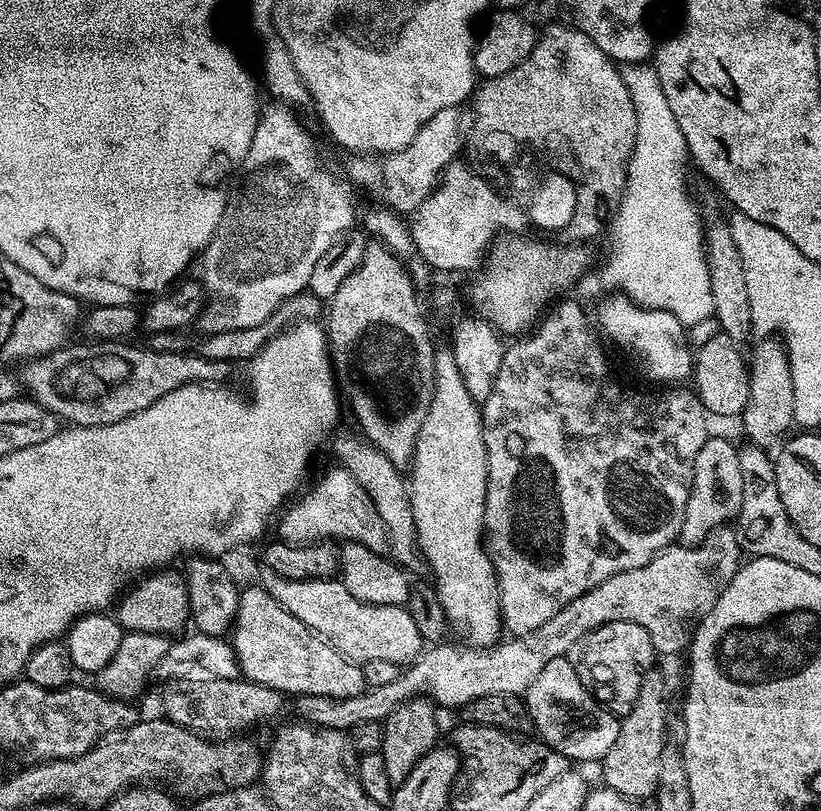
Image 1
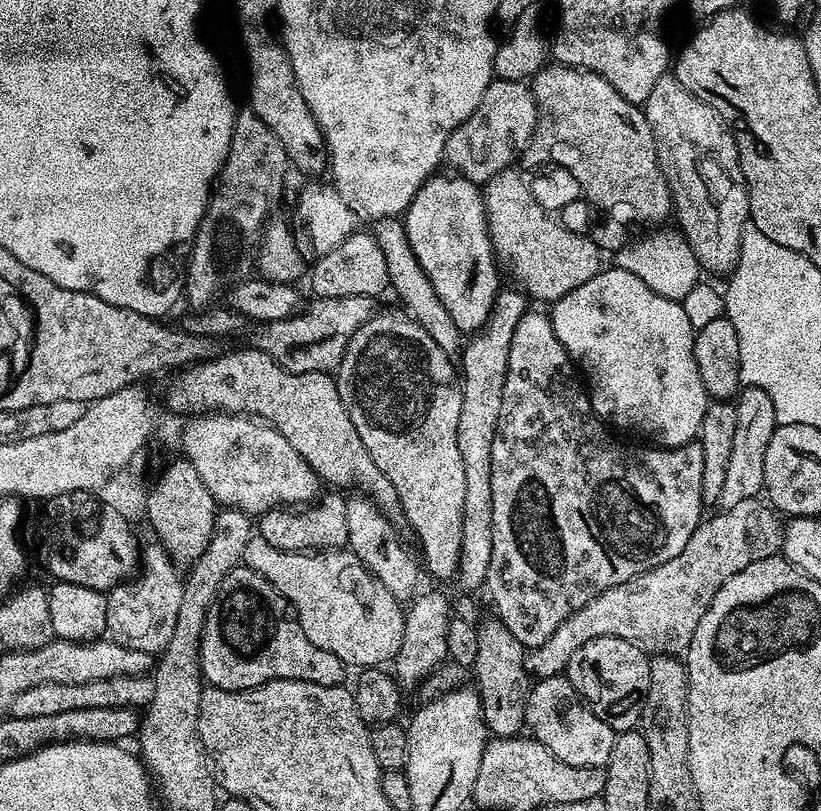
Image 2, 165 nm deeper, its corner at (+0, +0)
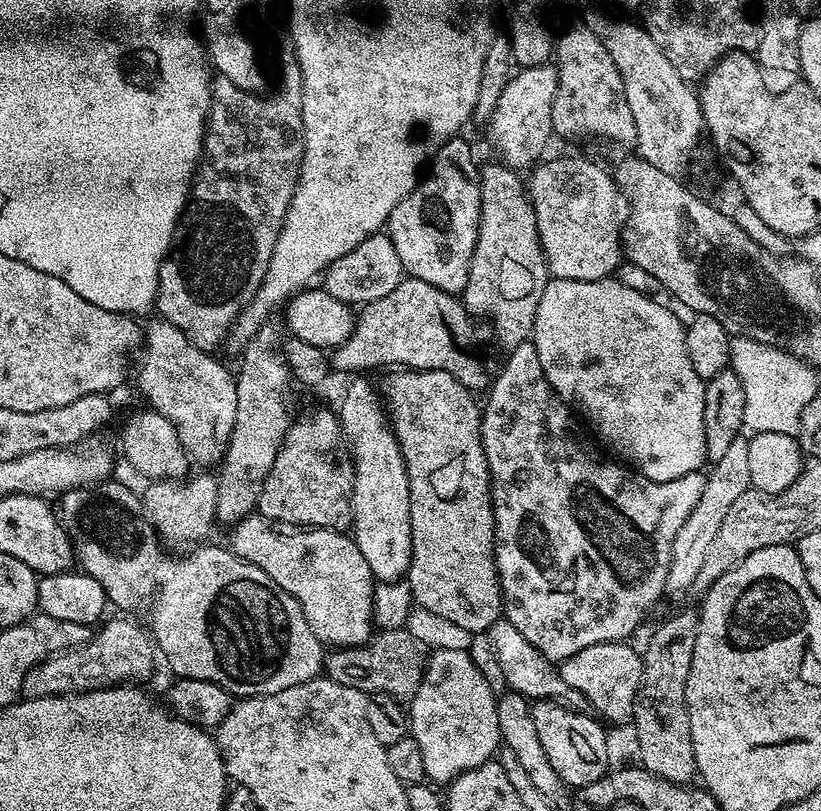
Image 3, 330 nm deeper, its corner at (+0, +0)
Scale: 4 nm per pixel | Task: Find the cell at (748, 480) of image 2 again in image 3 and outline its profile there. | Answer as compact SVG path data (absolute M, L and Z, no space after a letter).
M743 435L734 438L734 442L730 442L730 446L726 449L726 454L722 454L722 458L714 461L711 465L712 469L711 467L707 469L702 498L698 498L698 506L690 510L690 518L682 522L677 536L674 537L674 546L670 550L670 570L666 574L664 583L665 593L684 592L695 585L698 570L702 570L702 562L706 562L710 542L714 542L722 522L726 522L726 514L730 511L730 506L734 506L734 502L742 498L744 491L752 487L747 446L748 440Z

